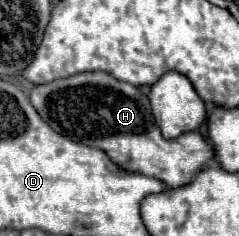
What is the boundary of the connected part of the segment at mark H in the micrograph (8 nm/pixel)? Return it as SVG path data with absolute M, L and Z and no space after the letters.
M104 71L76 73L66 79L36 85L30 93L30 103L56 133L98 147L124 169L156 177L170 189L188 185L214 159L214 147L198 131L184 133L178 139L164 139L152 119L148 97L138 87L118 81Z

